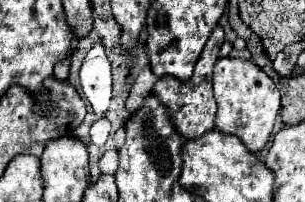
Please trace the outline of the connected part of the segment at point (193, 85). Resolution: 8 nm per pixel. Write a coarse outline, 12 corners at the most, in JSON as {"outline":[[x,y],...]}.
{"outline":[[204,47],[188,81],[160,77],[154,95],[186,139],[214,129],[212,69]]}

